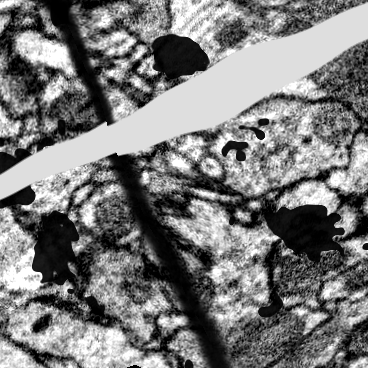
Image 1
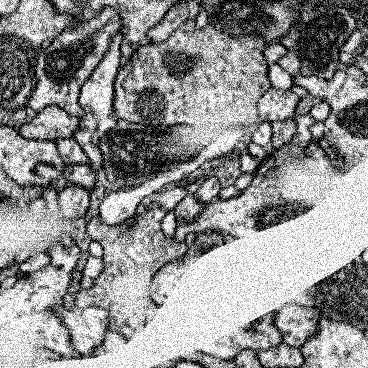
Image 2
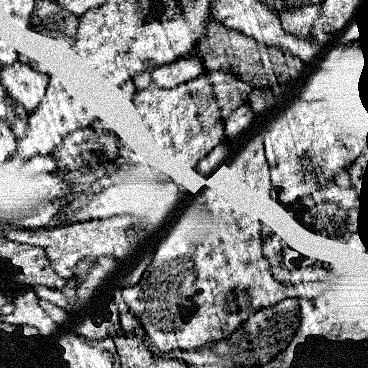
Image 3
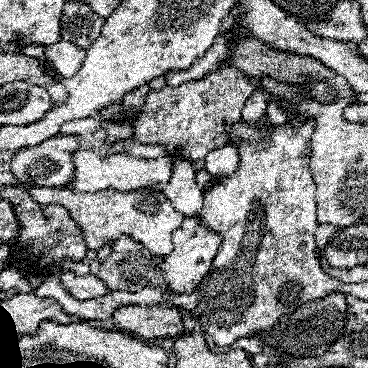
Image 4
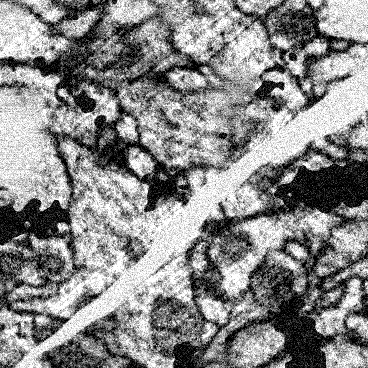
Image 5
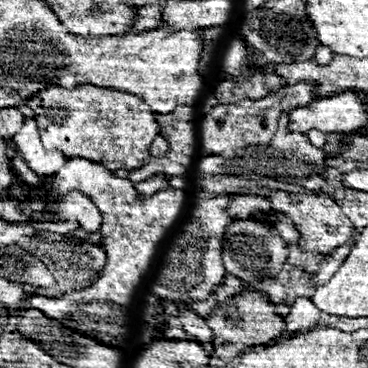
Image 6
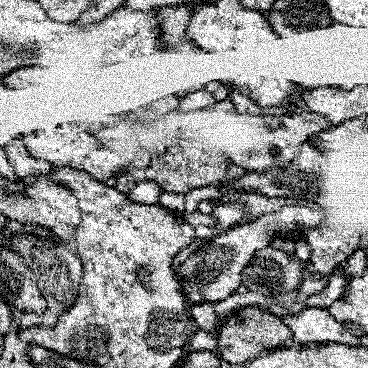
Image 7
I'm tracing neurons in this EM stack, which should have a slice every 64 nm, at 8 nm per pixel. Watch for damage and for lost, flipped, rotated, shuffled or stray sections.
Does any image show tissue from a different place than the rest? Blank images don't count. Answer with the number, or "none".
2

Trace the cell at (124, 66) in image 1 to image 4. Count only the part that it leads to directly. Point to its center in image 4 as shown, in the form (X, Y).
(189, 120)

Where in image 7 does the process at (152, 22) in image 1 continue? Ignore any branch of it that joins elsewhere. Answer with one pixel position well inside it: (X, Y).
(179, 47)

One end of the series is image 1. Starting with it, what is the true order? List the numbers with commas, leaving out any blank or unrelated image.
1, 6, 7, 5, 3, 4

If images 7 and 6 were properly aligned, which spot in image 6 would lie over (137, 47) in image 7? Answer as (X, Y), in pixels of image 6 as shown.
(164, 75)

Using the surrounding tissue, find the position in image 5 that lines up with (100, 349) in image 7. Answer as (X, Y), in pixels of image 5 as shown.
(102, 329)

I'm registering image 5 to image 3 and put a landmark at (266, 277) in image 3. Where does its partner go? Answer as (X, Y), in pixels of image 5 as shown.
(68, 292)

